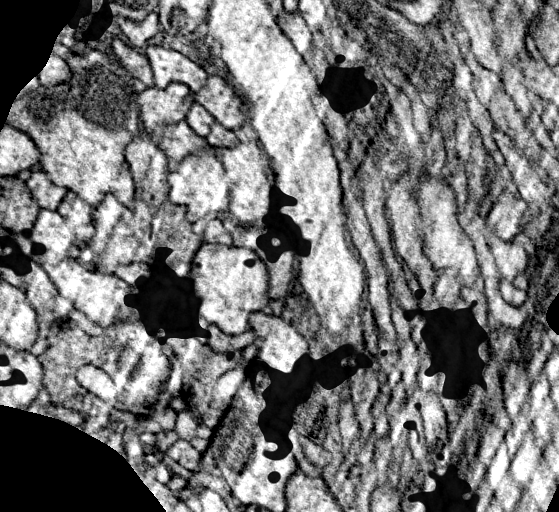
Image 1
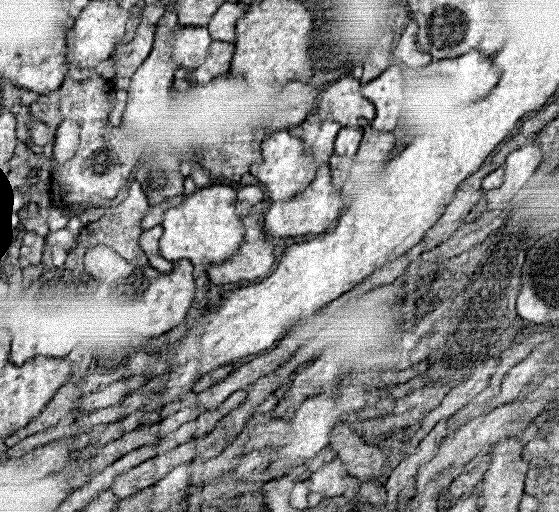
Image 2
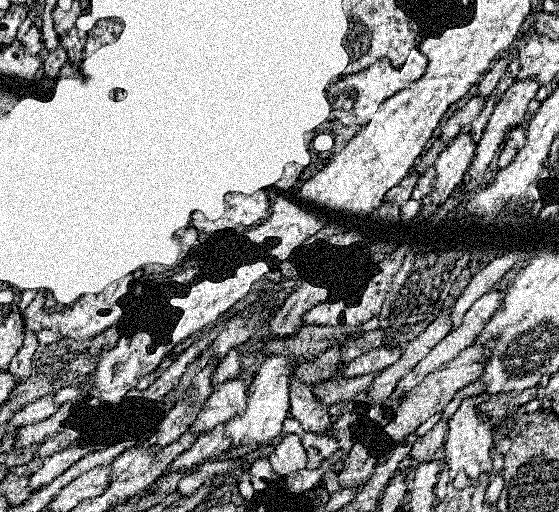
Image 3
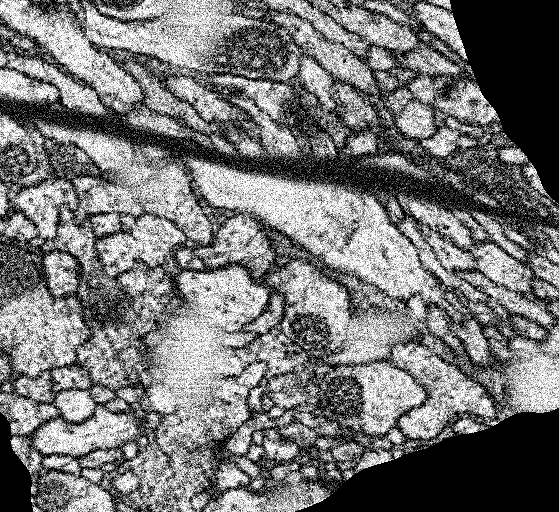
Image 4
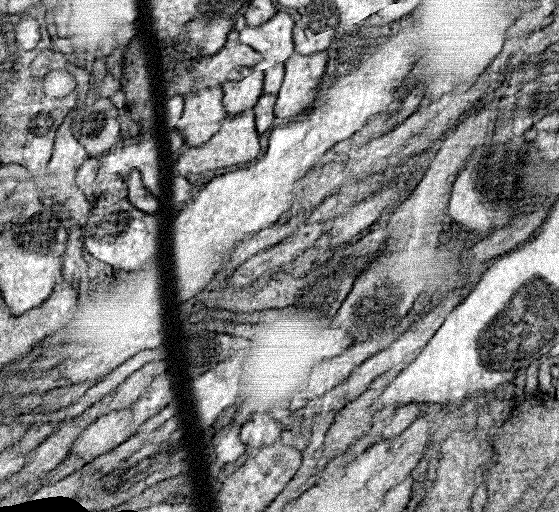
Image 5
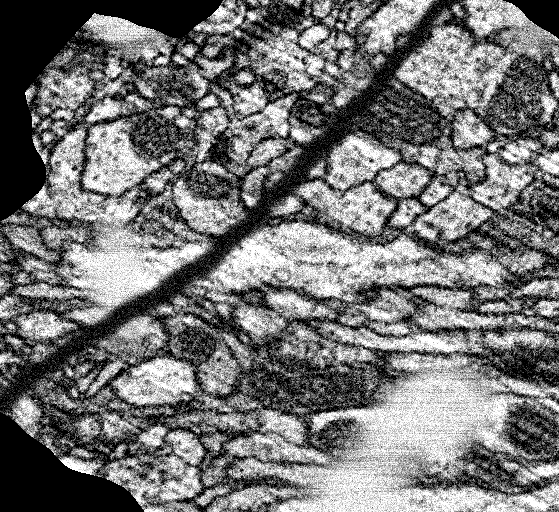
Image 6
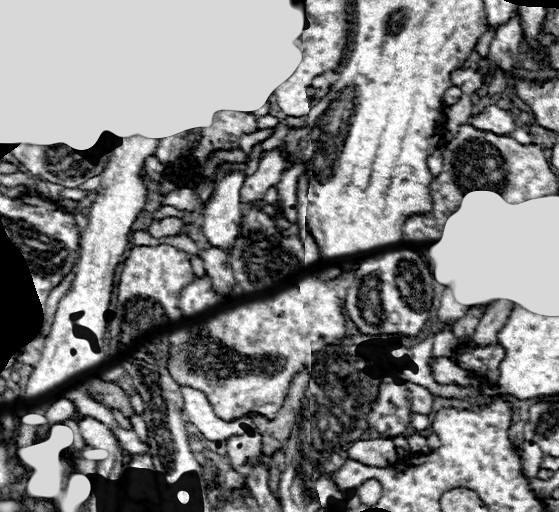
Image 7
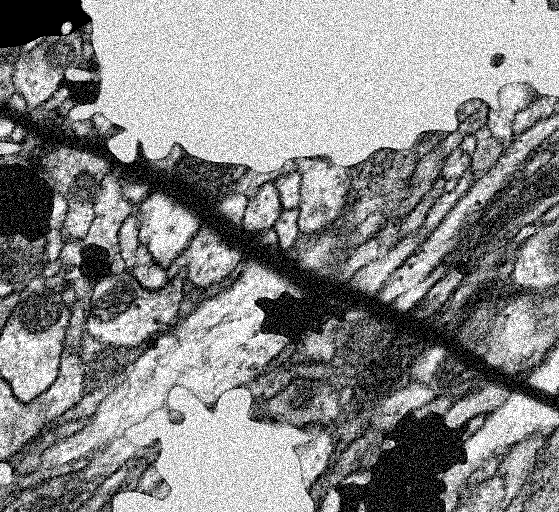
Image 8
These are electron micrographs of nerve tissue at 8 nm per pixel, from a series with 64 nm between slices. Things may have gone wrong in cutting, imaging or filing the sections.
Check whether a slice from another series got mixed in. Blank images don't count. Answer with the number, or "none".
7

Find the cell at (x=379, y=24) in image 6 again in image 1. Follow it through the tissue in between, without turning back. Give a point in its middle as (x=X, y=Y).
(x=106, y=300)

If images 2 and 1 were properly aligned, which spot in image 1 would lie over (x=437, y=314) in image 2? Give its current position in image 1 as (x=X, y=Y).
(x=394, y=100)

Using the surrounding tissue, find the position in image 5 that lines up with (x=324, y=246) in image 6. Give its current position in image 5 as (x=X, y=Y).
(x=227, y=195)

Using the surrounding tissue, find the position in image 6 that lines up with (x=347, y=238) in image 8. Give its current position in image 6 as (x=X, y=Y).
(x=435, y=269)

